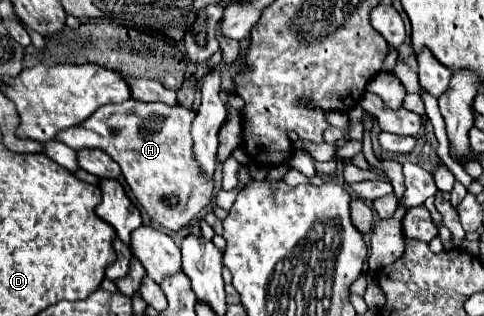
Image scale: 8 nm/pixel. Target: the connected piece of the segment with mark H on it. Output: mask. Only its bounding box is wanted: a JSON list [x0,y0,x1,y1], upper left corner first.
[57,100,213,232]

